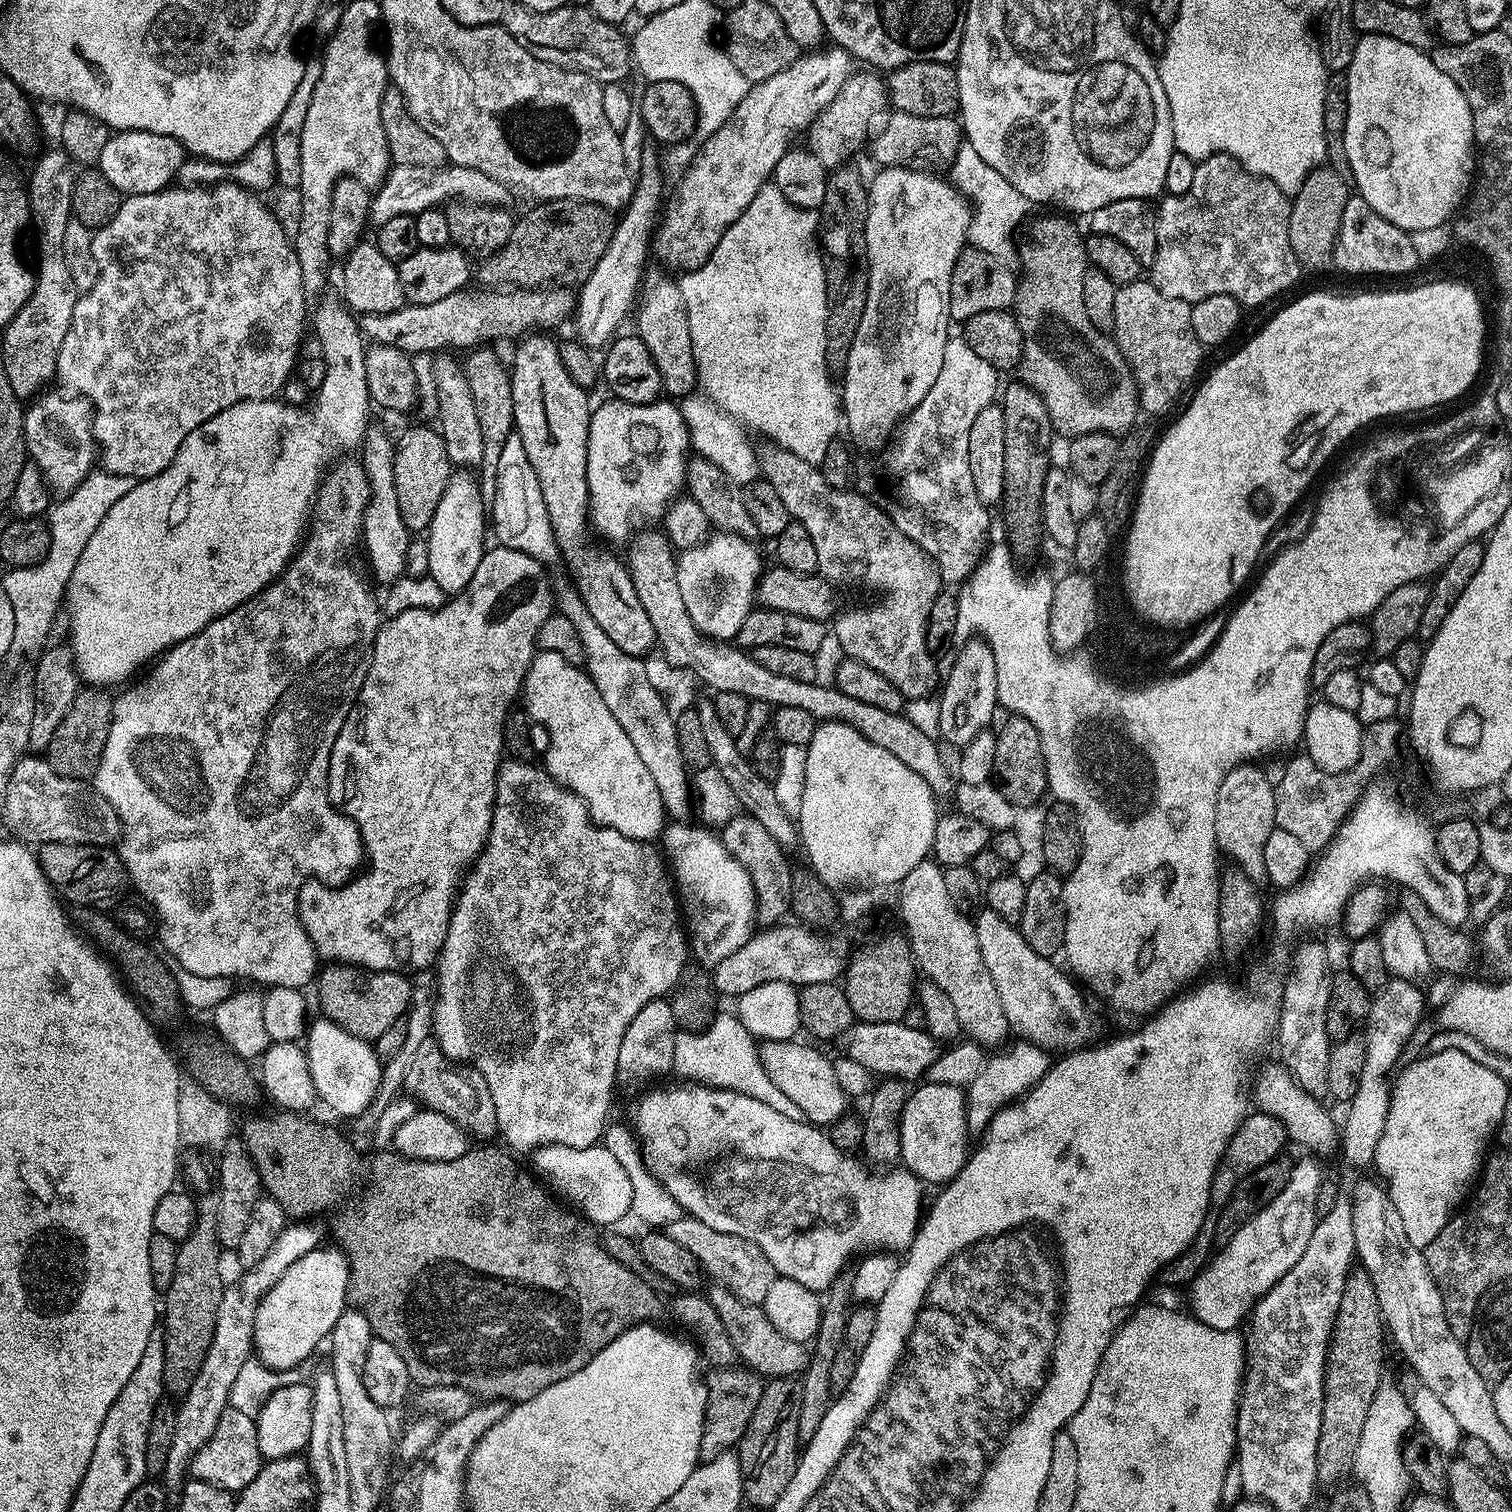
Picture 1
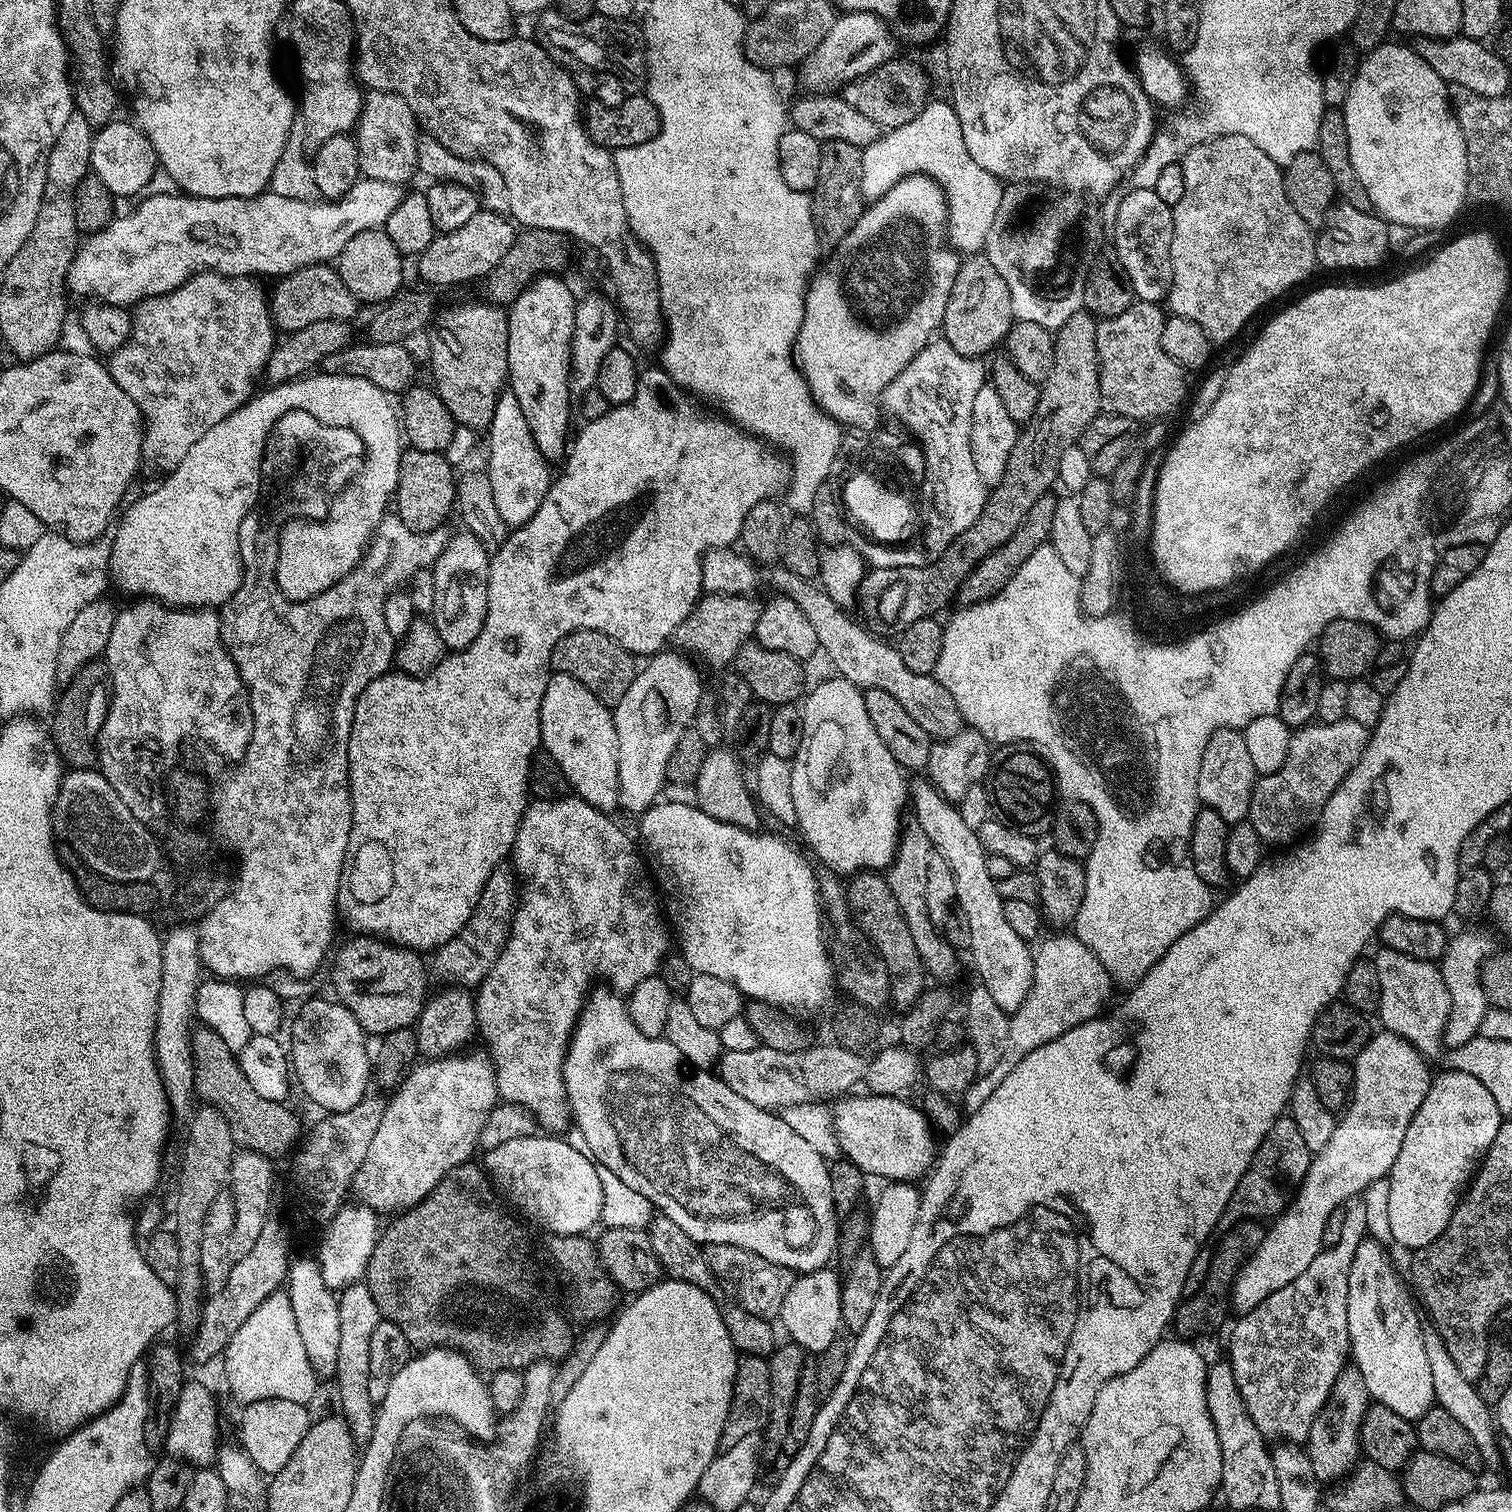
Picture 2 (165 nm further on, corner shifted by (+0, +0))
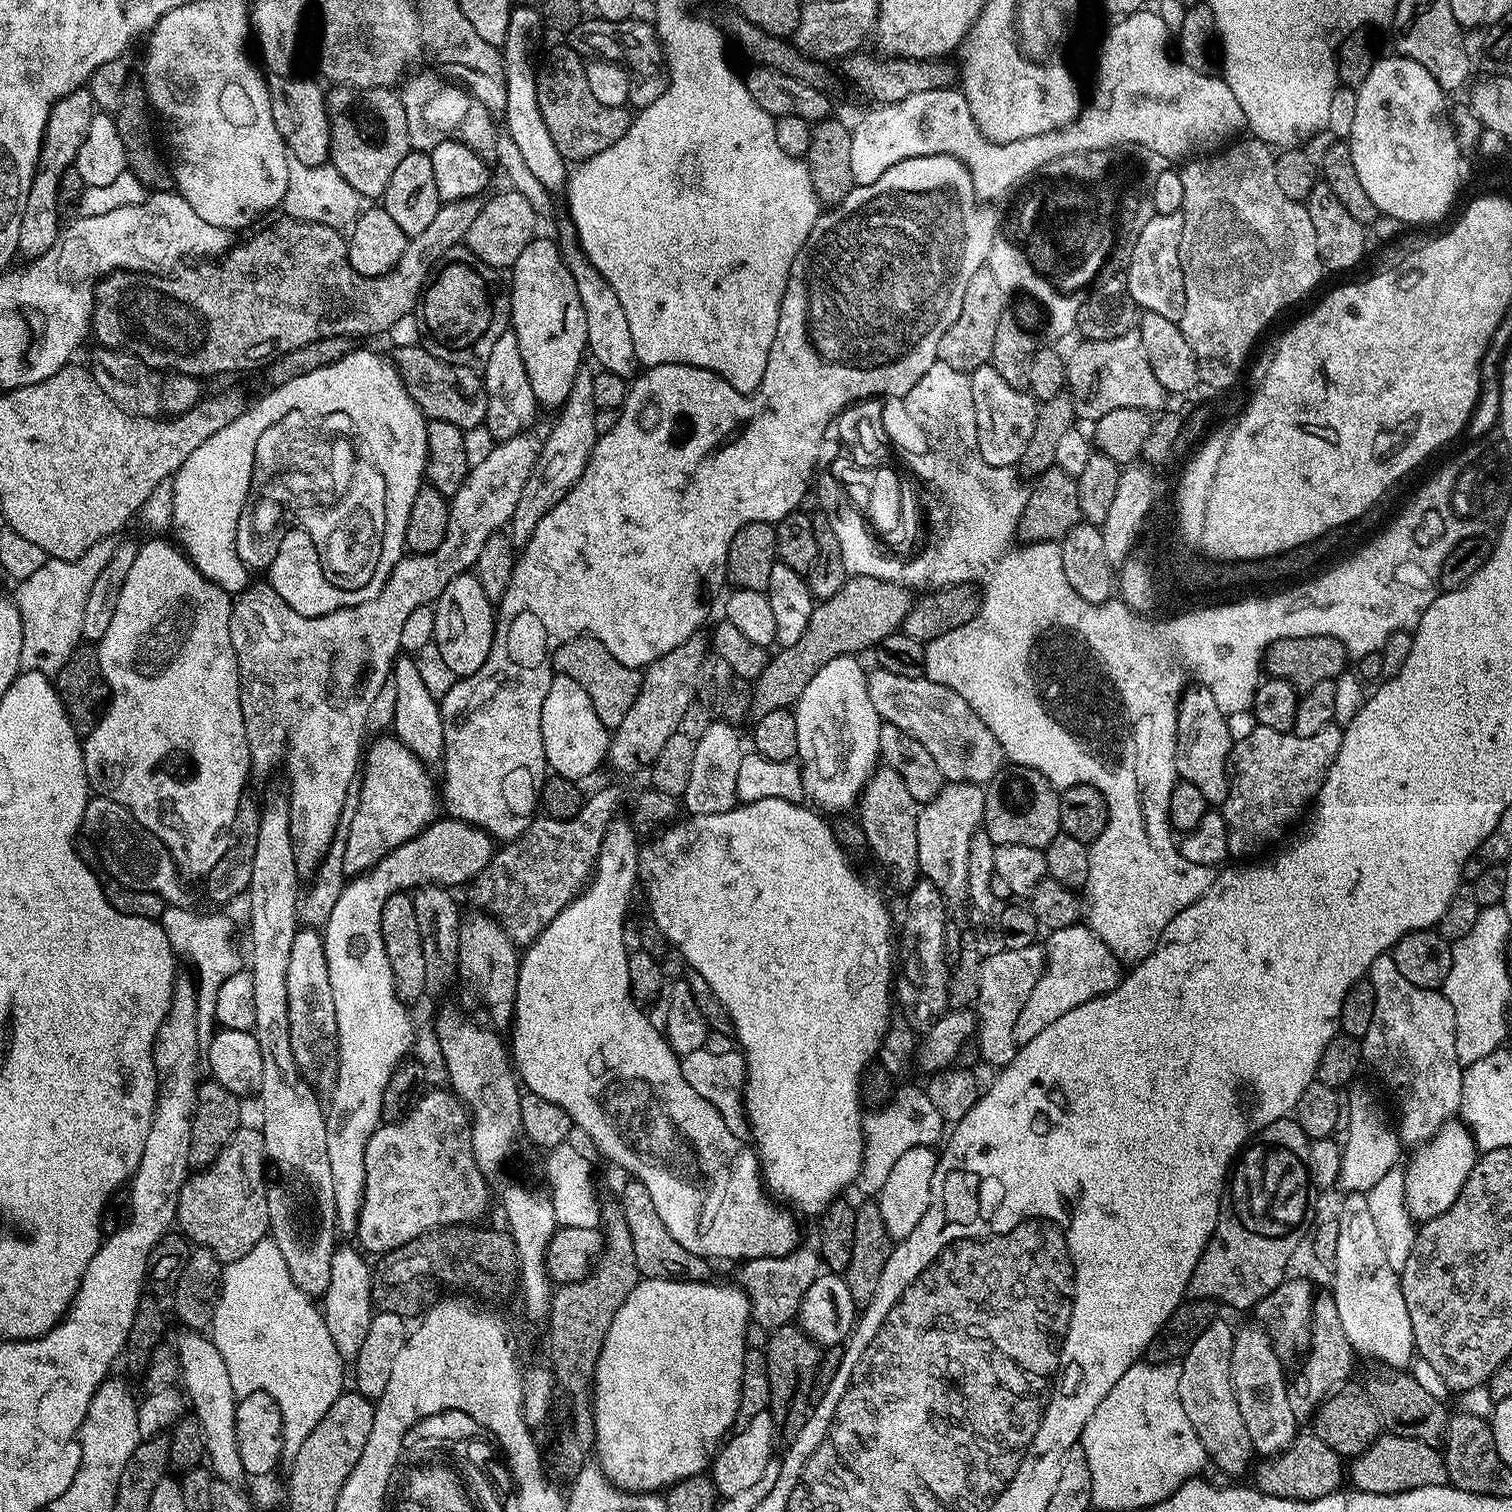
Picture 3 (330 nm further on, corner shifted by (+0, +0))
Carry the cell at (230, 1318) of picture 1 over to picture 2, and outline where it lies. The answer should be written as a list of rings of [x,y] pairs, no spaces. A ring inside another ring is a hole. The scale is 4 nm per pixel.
[[[480,1050],[473,1056],[464,1055],[428,1058],[417,1063],[399,1088],[387,1097],[382,1122],[366,1150],[361,1168],[352,1180],[351,1191],[354,1196],[356,1194],[355,1199],[359,1203],[376,1209],[380,1214],[410,1209],[425,1200],[434,1186],[459,1164],[467,1164],[473,1159],[472,1151],[477,1151],[482,1126],[486,1126],[486,1118],[490,1118],[496,1108],[500,1091],[496,1085],[496,1067],[492,1065],[487,1051]]]

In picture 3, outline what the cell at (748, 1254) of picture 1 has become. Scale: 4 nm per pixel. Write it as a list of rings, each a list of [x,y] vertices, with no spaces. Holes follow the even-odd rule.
[[[797,1246],[785,1256],[763,1256],[753,1260],[745,1260],[739,1265],[739,1287],[744,1289],[748,1296],[750,1316],[765,1330],[780,1328],[784,1324],[791,1324],[799,1317],[802,1298],[806,1290],[815,1282],[822,1272],[820,1253],[815,1247],[804,1248]]]

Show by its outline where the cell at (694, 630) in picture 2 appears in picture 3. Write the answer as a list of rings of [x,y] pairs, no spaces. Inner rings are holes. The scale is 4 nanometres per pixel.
[[[703,635],[692,636],[686,642],[674,646],[662,658],[658,658],[653,664],[649,664],[643,669],[644,681],[638,690],[638,698],[634,698],[634,706],[630,706],[630,714],[622,718],[622,722],[611,733],[608,741],[607,763],[612,763],[612,768],[616,772],[636,772],[639,768],[647,769],[658,758],[662,751],[662,745],[666,743],[666,738],[670,738],[674,733],[679,732],[682,714],[686,714],[686,709],[697,699],[696,687],[701,687],[702,673],[704,670],[704,659],[710,655],[710,644],[707,639],[703,640]]]

